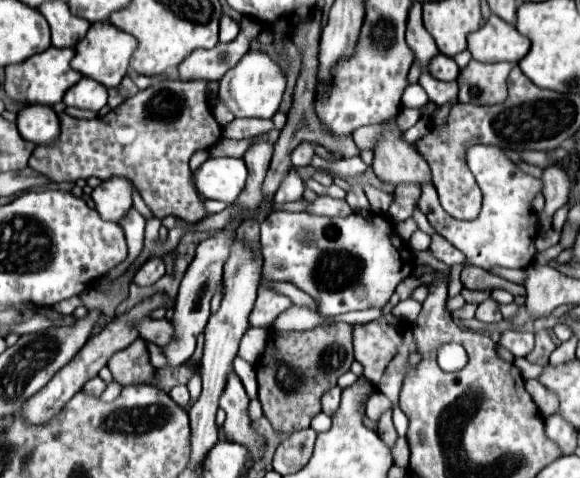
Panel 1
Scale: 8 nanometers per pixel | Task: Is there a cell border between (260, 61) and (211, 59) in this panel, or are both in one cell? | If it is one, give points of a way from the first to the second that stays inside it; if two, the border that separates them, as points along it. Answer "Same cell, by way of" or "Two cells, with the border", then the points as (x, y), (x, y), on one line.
Two cells, with the border (218, 81), (222, 79), (222, 76), (226, 75), (226, 72), (229, 72), (234, 66), (239, 64), (242, 56), (251, 51)

